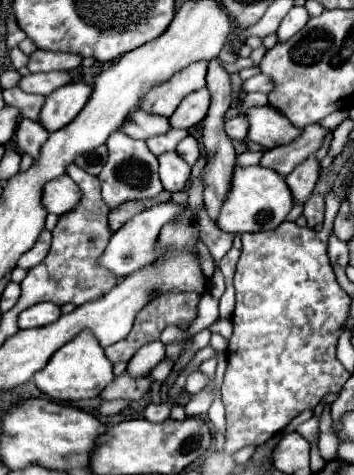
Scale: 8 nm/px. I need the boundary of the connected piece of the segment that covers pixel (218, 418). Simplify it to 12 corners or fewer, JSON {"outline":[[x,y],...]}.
{"outline":[[216,390],[216,400],[208,410],[210,422],[224,434],[224,406]]}

